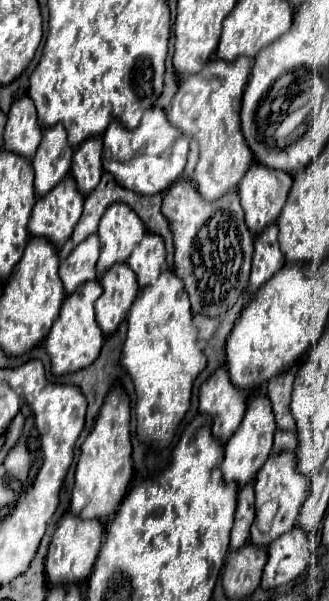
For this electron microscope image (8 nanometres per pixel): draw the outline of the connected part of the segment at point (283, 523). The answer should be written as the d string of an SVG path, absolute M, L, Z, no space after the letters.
M283 452L283 454L271 454L269 460L265 462L265 466L259 470L257 478L255 478L255 506L257 510L269 502L269 500L277 500L279 502L279 510L275 514L275 520L271 524L271 530L269 534L263 534L259 528L257 528L257 520L253 522L253 528L251 528L251 544L259 546L259 548L267 548L271 542L275 542L281 534L289 532L293 526L295 526L295 520L297 520L297 514L303 506L307 498L307 486L305 486L305 480L303 480L303 474L299 474L295 470L295 454L293 452Z

